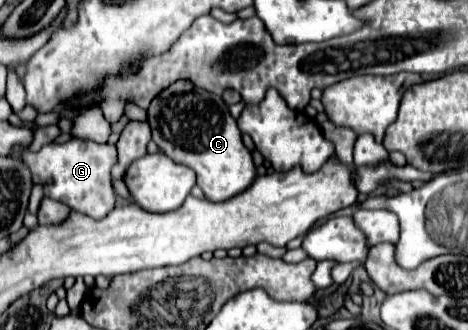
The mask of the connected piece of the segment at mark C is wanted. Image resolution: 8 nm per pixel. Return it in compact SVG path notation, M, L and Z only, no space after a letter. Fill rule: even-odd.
M179 80L179 84L171 84L171 88L167 88L167 92L161 92L159 98L155 98L151 102L147 114L149 114L149 126L153 130L153 142L171 160L175 160L177 164L189 166L197 174L197 186L205 192L207 200L225 202L225 200L245 192L255 182L257 172L255 172L251 152L241 142L237 122L231 118L227 104L219 96L203 92L199 88L193 88L193 84Z

